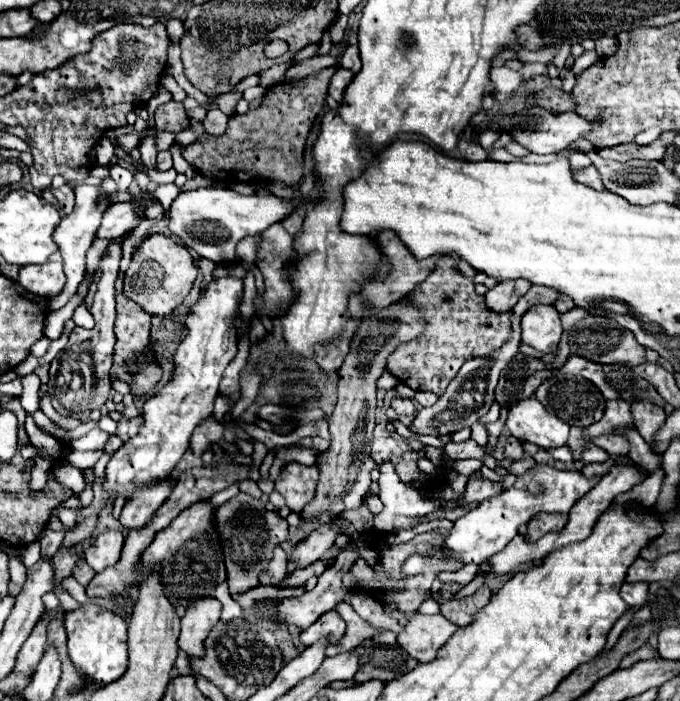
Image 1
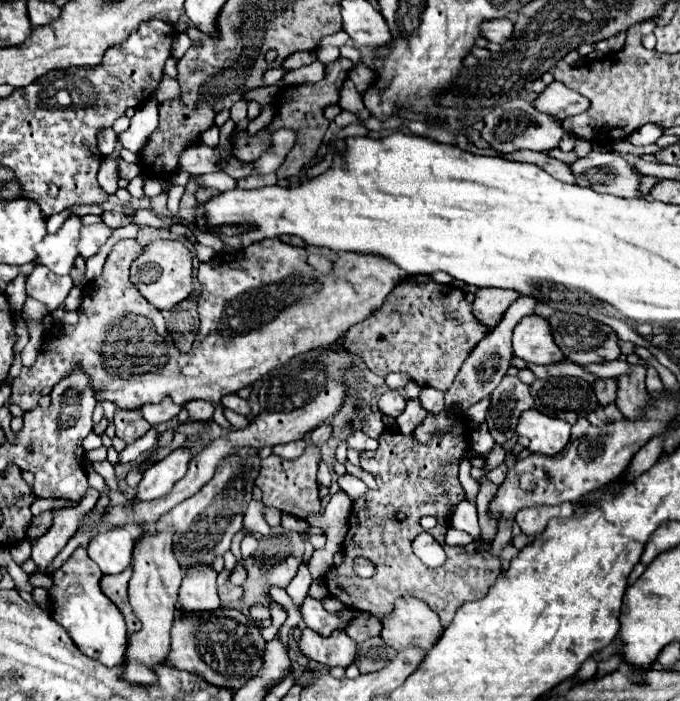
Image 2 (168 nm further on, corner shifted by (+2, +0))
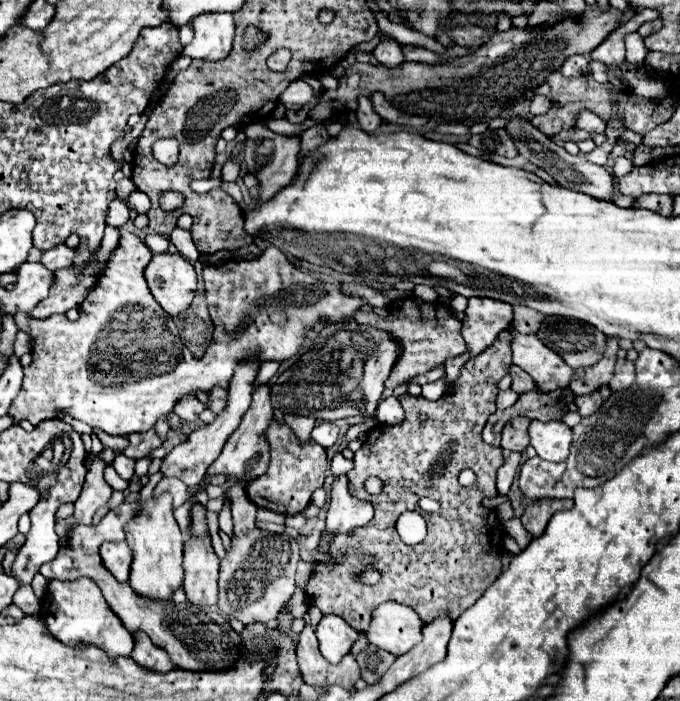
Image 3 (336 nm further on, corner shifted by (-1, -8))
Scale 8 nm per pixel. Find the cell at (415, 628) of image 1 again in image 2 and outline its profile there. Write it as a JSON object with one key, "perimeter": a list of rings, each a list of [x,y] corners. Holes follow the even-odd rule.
{"perimeter":[[[401,598],[395,604],[395,612],[389,614],[389,618],[383,620],[383,632],[381,638],[393,646],[397,652],[407,650],[407,648],[421,648],[421,650],[429,650],[441,636],[443,626],[439,620],[439,614],[433,612],[431,608],[427,608],[425,602],[417,600],[417,598]]]}

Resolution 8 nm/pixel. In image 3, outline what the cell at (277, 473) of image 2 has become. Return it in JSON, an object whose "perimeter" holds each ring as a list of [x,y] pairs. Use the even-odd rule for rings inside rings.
{"perimeter":[[[274,418],[266,428],[266,432],[268,432],[266,440],[270,446],[270,466],[266,474],[254,478],[246,486],[246,494],[260,508],[274,510],[280,514],[298,514],[310,504],[312,492],[324,484],[324,472],[328,464],[326,450],[312,438],[308,442],[300,442],[288,424],[278,422]]]}

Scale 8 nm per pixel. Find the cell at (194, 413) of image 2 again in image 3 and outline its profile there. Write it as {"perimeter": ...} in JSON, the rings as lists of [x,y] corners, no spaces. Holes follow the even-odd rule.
{"perimeter":[[[182,396],[176,406],[174,406],[174,414],[184,420],[184,422],[194,422],[198,420],[198,414],[204,410],[204,404],[196,398],[196,396]]]}

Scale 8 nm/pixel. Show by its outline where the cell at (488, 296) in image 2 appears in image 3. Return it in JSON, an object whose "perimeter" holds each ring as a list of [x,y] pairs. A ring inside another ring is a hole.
{"perimeter":[[[470,298],[468,306],[464,310],[462,318],[462,338],[468,346],[468,350],[456,358],[450,358],[444,364],[448,386],[454,384],[456,376],[460,374],[460,368],[464,362],[468,362],[472,356],[480,354],[496,336],[508,328],[512,322],[512,306],[504,304],[500,300],[484,300],[484,298]]]}

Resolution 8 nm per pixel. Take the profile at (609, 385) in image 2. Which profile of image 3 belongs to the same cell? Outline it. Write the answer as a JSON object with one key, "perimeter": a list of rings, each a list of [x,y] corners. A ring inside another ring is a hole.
{"perimeter":[[[608,338],[604,356],[588,366],[588,368],[576,368],[572,382],[570,382],[570,390],[576,394],[588,394],[592,390],[596,390],[602,384],[608,384],[614,372],[614,360],[616,360],[616,352],[618,352],[618,340],[616,338]]]}

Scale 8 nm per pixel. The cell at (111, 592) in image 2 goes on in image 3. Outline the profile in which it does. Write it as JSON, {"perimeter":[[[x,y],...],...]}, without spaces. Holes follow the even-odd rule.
{"perimeter":[[[136,634],[136,646],[132,650],[132,660],[136,664],[140,664],[142,668],[148,668],[152,672],[168,672],[174,670],[176,664],[168,658],[168,654],[164,650],[160,650],[158,646],[152,644],[152,640],[144,634]]]}

